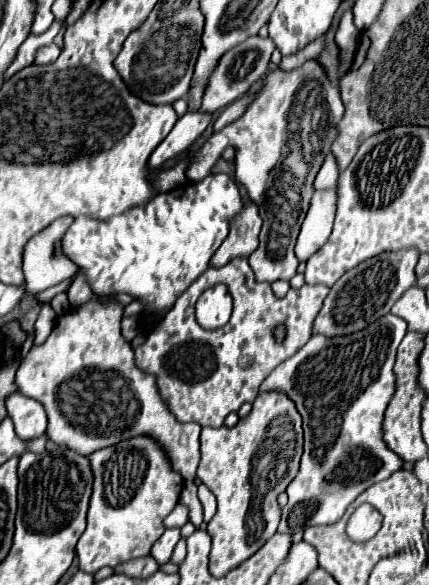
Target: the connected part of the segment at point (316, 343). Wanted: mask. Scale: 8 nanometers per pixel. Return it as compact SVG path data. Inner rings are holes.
M388 313L370 327L344 337L312 335L312 339L290 359L280 363L262 383L260 393L282 391L294 403L304 419L304 455L300 471L288 485L288 503L282 507L280 533L296 533L310 525L336 523L348 505L370 485L390 477L402 467L402 459L382 441L382 417L394 395L394 359L400 341L406 335L406 321Z

